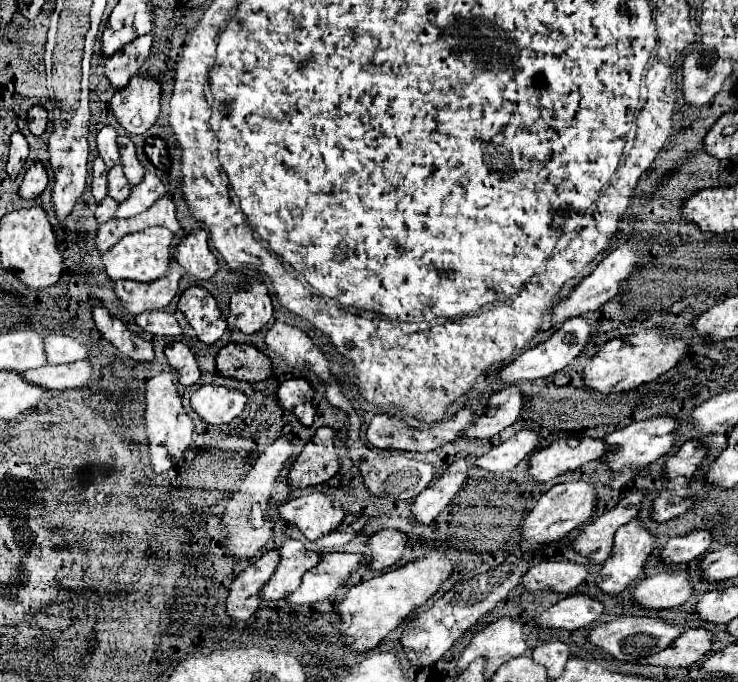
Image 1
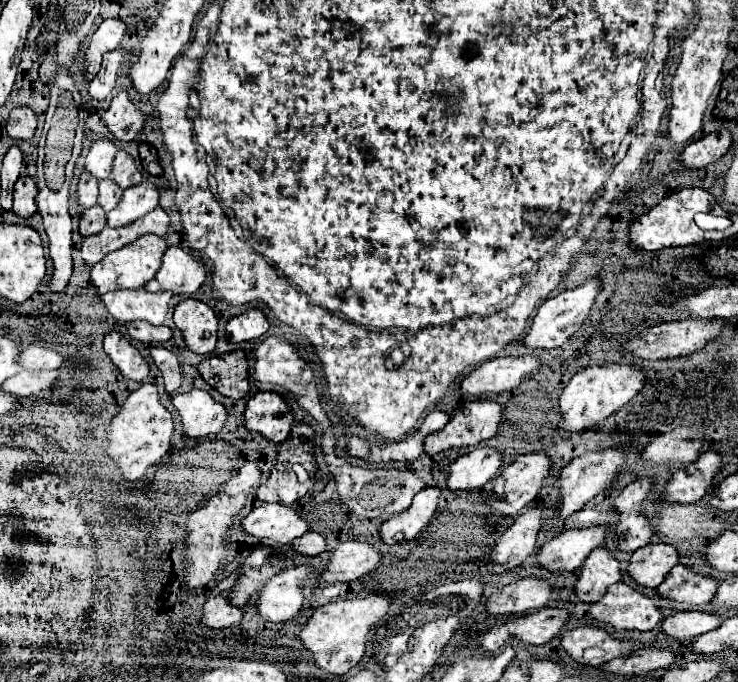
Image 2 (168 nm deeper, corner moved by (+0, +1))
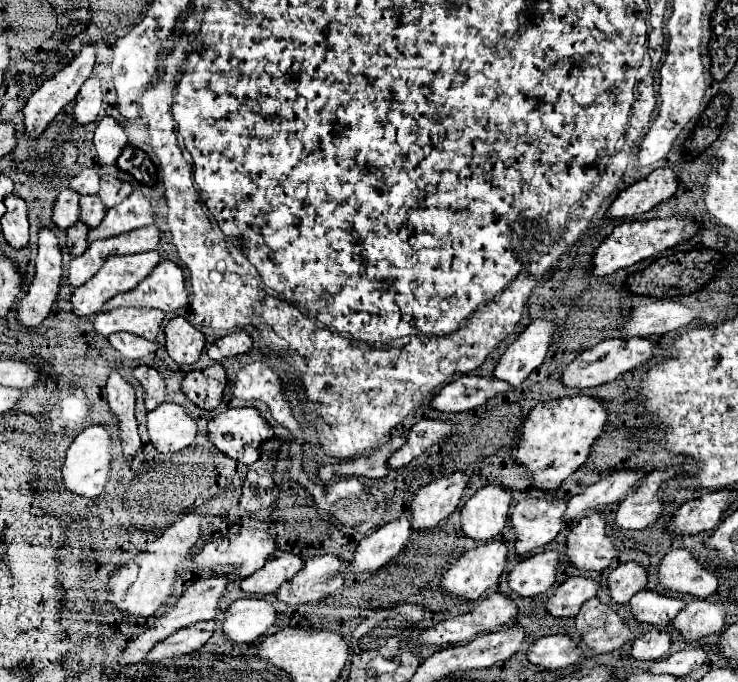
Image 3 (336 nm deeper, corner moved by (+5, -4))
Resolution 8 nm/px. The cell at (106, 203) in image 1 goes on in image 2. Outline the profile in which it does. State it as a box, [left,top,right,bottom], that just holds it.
[79,205,107,237]

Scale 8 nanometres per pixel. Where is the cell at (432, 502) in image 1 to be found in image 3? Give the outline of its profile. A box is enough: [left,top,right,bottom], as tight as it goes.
[346,518,410,574]

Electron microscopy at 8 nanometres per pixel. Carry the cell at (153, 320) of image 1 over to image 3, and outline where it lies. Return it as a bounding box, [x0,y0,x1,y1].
[108,332,158,360]

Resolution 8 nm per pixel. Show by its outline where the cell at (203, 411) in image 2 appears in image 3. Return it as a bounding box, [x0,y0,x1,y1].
[148,404,196,452]

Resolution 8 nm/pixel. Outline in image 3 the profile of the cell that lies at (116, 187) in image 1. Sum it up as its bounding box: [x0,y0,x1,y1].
[80,196,106,228]

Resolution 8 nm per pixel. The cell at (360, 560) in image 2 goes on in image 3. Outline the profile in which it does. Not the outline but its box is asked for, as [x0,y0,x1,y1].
[276,554,344,606]

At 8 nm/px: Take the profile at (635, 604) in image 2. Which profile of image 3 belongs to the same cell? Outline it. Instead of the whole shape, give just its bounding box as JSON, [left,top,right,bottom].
[574,598,634,654]

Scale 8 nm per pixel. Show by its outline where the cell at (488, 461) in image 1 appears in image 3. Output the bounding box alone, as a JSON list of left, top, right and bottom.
[410,472,466,530]

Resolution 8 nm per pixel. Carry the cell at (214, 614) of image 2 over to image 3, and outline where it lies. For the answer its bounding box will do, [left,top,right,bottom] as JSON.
[144,620,216,664]

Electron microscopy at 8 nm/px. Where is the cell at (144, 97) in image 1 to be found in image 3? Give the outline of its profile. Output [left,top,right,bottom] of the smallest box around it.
[94,116,128,164]

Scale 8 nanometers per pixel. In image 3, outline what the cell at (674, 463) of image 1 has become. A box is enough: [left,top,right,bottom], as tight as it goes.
[566,514,616,572]

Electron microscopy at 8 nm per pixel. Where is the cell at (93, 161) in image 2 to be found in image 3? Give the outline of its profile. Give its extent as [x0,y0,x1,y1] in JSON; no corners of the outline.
[70,166,100,196]

